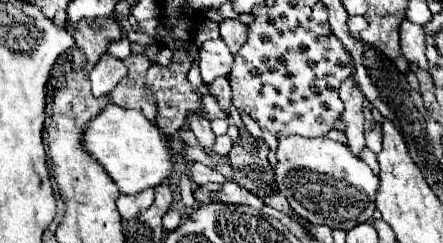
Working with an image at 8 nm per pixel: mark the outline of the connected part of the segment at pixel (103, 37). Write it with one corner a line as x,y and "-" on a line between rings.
83,19
79,23
79,27
75,29
75,45
85,53
89,65
95,65
99,61
99,57
107,51
111,39
119,39
121,31
115,19
95,19
103,25
103,29
91,29
87,19

